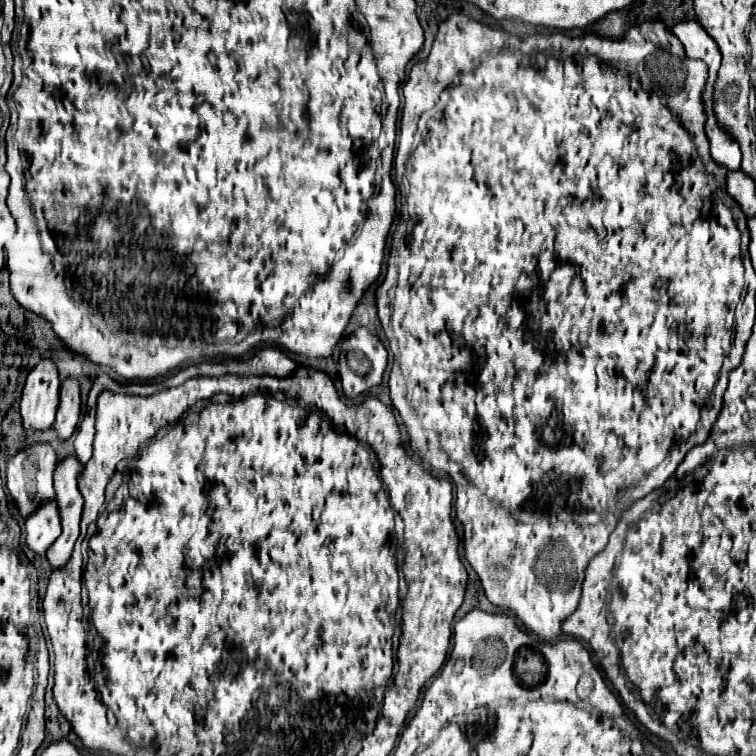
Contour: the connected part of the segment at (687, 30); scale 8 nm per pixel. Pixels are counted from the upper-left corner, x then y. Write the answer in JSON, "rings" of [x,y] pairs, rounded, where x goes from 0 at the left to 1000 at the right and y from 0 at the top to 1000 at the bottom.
{"rings":[[[921,26],[899,29],[889,37],[889,42],[905,58],[910,77],[923,77],[937,85],[937,114],[944,116],[950,103],[950,90],[955,82],[955,71],[944,50]]]}

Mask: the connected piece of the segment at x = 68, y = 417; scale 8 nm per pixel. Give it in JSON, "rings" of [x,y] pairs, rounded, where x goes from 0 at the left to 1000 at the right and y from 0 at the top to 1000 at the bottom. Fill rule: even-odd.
{"rings":[[[90,497],[79,513],[79,537],[77,537],[77,548],[74,548],[74,558],[71,558],[77,579],[87,582],[95,577],[95,571],[106,556],[106,534],[108,534],[106,505],[101,500]]]}

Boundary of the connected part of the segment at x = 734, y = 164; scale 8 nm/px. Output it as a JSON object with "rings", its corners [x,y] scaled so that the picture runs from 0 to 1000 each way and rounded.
{"rings":[[[939,143],[937,159],[934,159],[934,177],[939,183],[942,212],[947,217],[960,220],[963,225],[979,225],[979,217],[981,217],[979,190],[968,180],[963,180],[960,172],[952,169],[947,151],[944,151],[944,143]]]}

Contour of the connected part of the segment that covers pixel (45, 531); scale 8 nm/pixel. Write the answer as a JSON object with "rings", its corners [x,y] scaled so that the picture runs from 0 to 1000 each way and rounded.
{"rings":[[[63,661],[53,667],[37,685],[34,685],[34,717],[37,725],[48,733],[61,730],[63,720],[79,709],[79,677],[74,661]]]}

